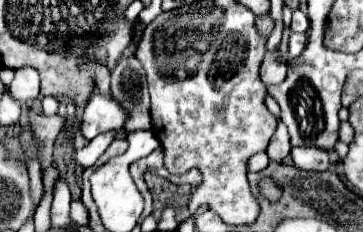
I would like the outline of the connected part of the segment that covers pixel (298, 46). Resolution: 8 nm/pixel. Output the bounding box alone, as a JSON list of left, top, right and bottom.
[289,31,307,57]

